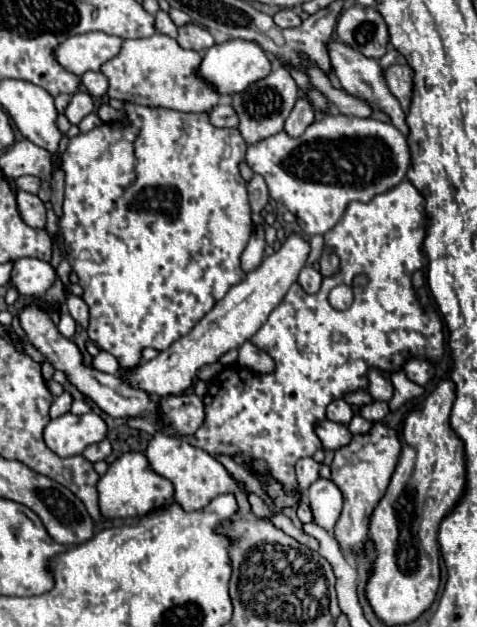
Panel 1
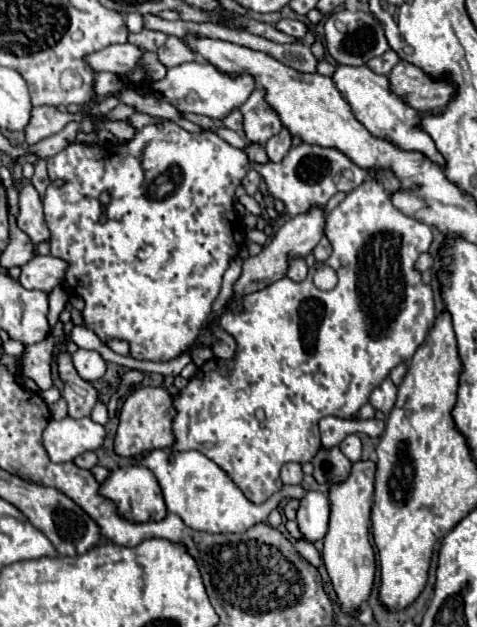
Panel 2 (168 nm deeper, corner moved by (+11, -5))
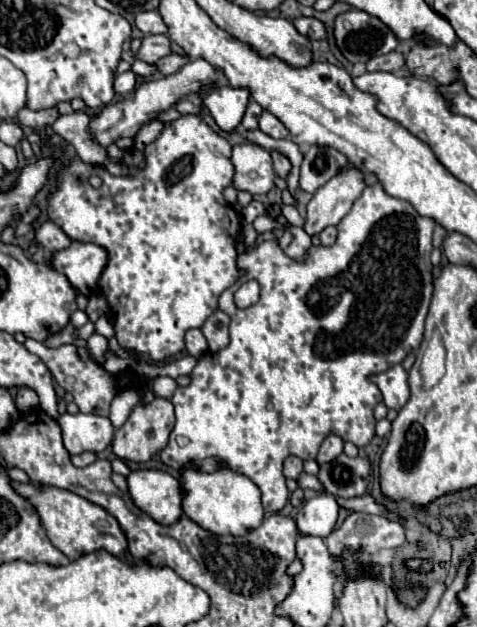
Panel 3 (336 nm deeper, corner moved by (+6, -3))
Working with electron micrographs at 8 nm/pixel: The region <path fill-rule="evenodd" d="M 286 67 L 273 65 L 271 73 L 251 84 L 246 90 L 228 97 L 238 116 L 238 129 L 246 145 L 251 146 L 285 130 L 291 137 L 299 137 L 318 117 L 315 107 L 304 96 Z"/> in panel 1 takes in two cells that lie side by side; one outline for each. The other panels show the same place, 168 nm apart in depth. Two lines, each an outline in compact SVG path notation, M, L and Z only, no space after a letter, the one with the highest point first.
M275 64L267 77L259 79L259 82L251 84L246 90L228 97L228 103L234 107L238 116L236 129L241 133L246 145L255 145L284 130L287 116L291 114L297 98L303 94L295 83L286 67Z
M304 94L300 95L293 106L291 114L287 116L287 120L284 123L284 130L291 137L299 137L314 123L318 117L315 107L307 99Z

